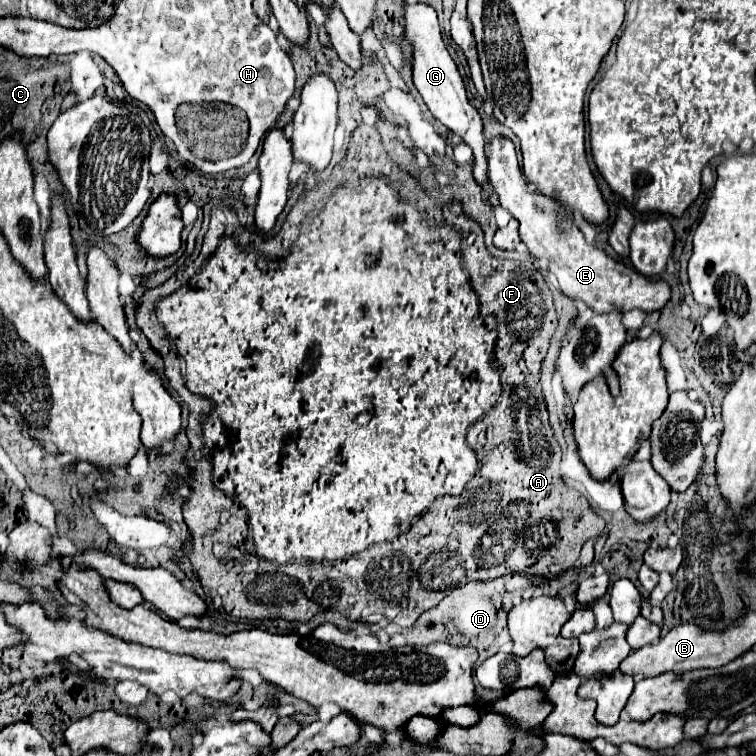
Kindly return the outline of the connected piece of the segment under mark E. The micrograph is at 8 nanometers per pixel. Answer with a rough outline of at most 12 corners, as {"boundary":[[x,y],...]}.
{"boundary":[[491,140],[489,182],[547,258],[563,294],[593,312],[671,298],[587,244],[571,212],[531,192],[515,146]]}

